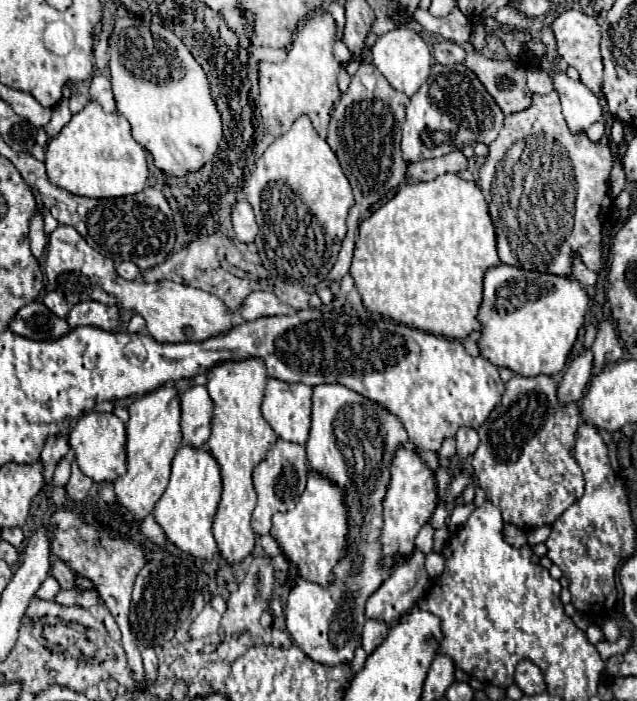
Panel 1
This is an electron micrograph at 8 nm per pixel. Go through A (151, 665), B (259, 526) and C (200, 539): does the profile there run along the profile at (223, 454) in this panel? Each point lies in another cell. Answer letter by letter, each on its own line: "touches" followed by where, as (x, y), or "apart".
A: apart
B: touches (255, 490)
C: touches (220, 496)

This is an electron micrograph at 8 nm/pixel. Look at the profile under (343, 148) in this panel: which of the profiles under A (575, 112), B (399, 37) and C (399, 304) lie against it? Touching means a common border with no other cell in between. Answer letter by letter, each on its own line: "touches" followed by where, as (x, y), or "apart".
A: apart
B: touches (387, 80)
C: touches (355, 241)

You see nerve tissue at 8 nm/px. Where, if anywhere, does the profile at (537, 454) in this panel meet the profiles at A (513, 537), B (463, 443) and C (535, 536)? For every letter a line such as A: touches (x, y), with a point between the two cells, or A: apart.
A: touches (516, 526)
B: touches (478, 443)
C: touches (538, 527)

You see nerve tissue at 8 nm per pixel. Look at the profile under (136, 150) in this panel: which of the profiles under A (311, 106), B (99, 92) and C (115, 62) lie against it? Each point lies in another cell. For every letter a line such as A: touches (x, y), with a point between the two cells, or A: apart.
A: apart
B: touches (102, 107)
C: touches (132, 135)

